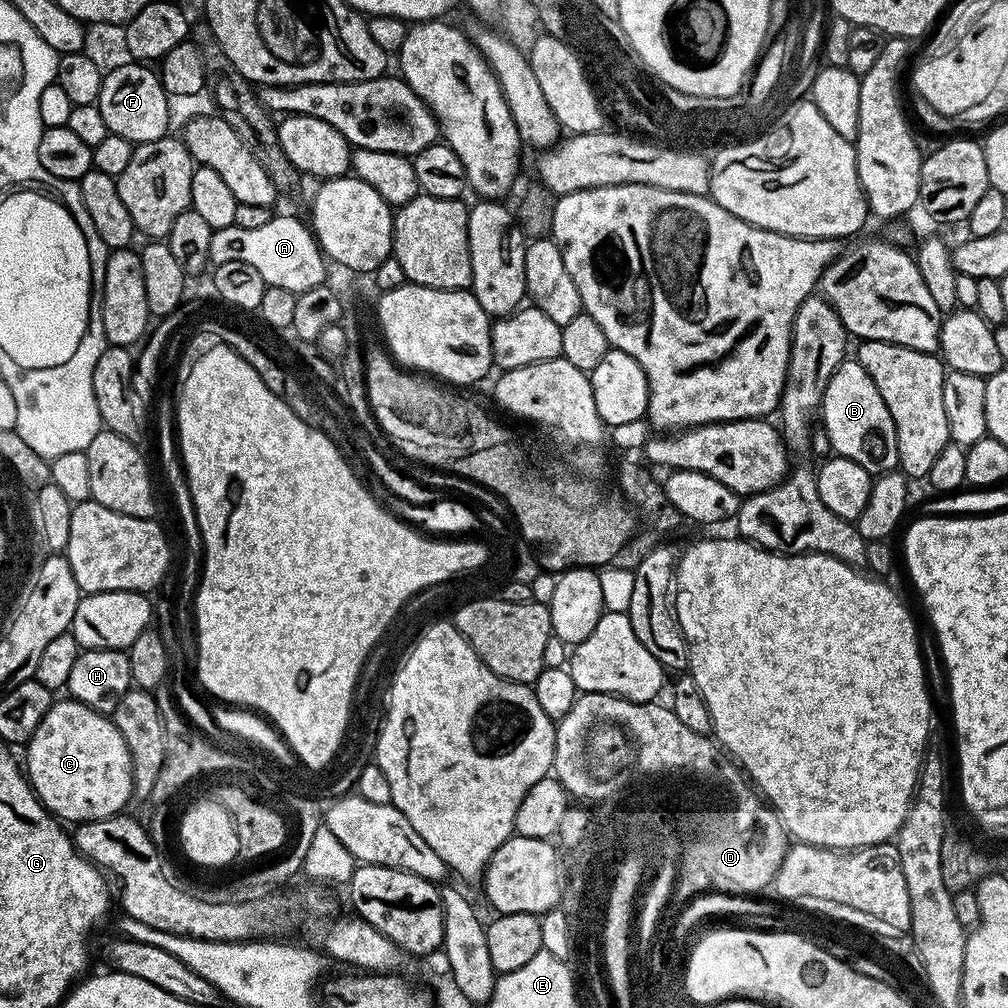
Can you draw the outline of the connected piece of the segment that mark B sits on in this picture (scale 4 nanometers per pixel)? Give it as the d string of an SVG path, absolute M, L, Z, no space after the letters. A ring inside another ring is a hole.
M846 358L838 370L834 370L824 391L822 416L823 412L824 432L835 455L850 458L873 474L893 471L899 465L894 418L890 418L890 410L886 410L886 402L882 402L878 386L874 386L870 374L866 374L855 358Z

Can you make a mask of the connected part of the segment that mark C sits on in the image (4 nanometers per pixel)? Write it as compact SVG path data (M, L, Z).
M71 698L57 699L50 706L50 710L46 710L46 718L42 718L42 722L38 722L38 730L34 730L34 734L29 738L26 751L28 751L28 764L26 760L26 775L32 789L36 791L36 797L39 798L41 804L52 813L53 816L61 821L83 822L85 820L101 820L107 816L115 816L123 813L124 808L128 804L128 800L133 799L132 795L132 767L130 766L130 750L126 750L126 742L122 742L122 734L118 734L118 726L105 713L95 712L90 706L86 706L82 702Z

